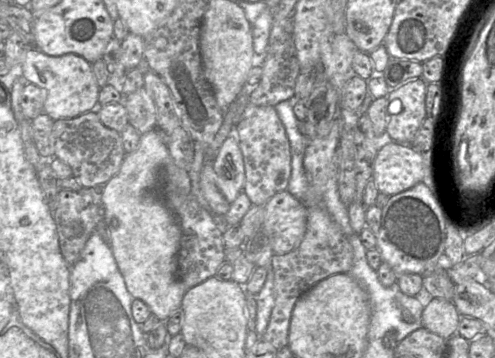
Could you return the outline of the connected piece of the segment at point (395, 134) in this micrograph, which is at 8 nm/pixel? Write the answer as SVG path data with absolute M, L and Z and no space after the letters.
M423 78L407 81L390 89L386 138L410 144L426 118L426 91L428 83Z

